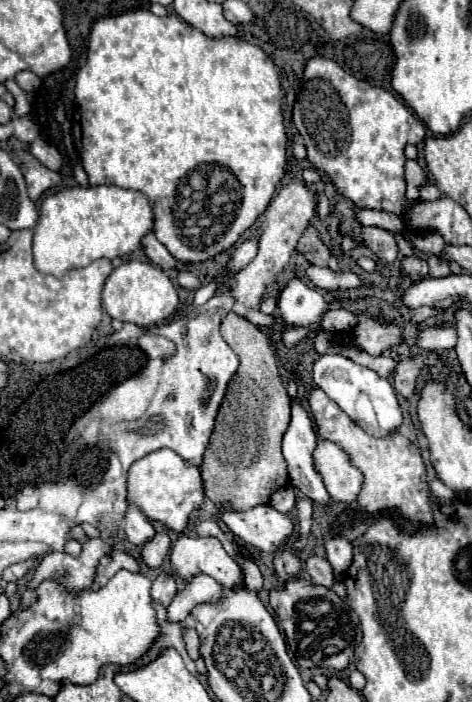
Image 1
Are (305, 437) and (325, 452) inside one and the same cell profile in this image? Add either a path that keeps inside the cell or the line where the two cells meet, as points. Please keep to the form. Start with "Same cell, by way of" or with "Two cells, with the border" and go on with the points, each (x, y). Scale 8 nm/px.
Two cells, with the border (320, 438), (313, 451), (313, 463), (318, 474), (322, 477), (324, 486), (331, 499)

